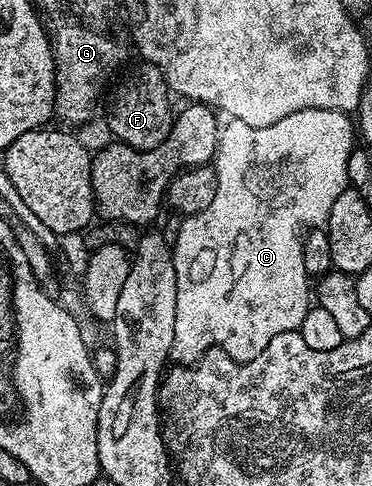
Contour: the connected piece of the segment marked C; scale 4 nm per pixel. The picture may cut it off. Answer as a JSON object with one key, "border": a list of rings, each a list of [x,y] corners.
{"border":[[[308,108],[300,112],[288,113],[288,117],[280,117],[280,121],[263,127],[244,125],[244,121],[239,119],[230,119],[227,124],[227,127],[225,124],[221,128],[218,149],[212,160],[214,171],[218,174],[216,197],[212,197],[212,205],[208,205],[208,209],[204,209],[199,215],[183,218],[178,236],[172,239],[178,292],[176,293],[175,336],[172,340],[170,359],[178,365],[193,365],[202,358],[205,351],[215,349],[228,353],[228,357],[232,357],[238,363],[247,363],[266,348],[268,341],[272,341],[272,337],[280,337],[280,333],[298,330],[312,306],[312,283],[305,271],[302,252],[304,233],[313,228],[321,228],[332,209],[332,204],[336,202],[336,197],[340,197],[340,193],[348,190],[346,182],[348,157],[356,150],[356,143],[354,143],[356,127],[347,112]]]}

